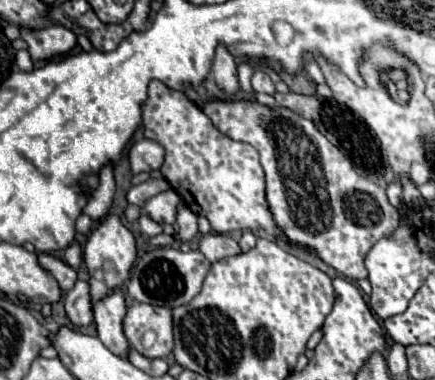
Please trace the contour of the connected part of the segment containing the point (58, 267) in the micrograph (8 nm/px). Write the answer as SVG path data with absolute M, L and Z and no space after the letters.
M41 254L39 262L41 262L43 268L47 268L55 276L55 280L59 282L59 286L61 286L63 292L69 292L75 286L77 272L69 264L65 264L63 260L57 260L57 258L49 256L49 254Z

